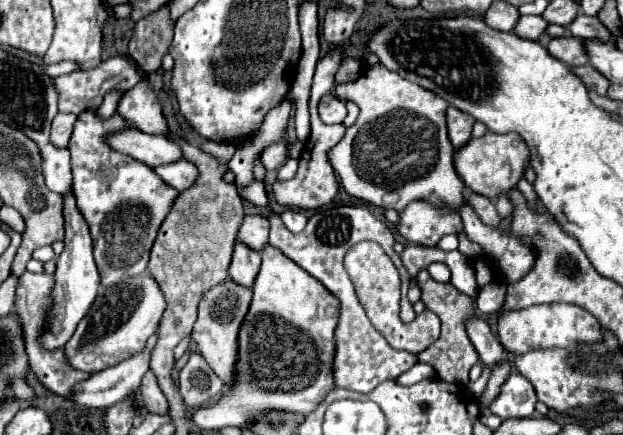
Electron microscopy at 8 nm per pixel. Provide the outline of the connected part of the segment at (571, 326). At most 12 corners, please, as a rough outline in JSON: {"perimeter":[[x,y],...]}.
{"perimeter":[[532,305],[498,315],[512,355],[596,343],[600,323],[576,305]]}

